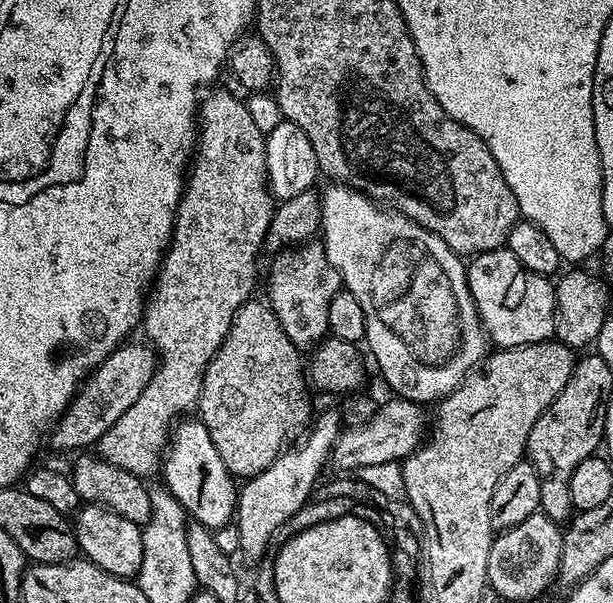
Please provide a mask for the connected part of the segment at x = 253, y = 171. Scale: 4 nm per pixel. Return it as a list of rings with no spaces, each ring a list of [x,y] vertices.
[[[211,90],[209,92],[211,95],[207,99],[205,96],[200,103],[200,126],[198,128],[196,150],[192,156],[186,182],[182,188],[178,211],[174,215],[174,232],[170,234],[170,245],[166,248],[166,254],[162,256],[162,265],[158,269],[158,274],[154,277],[152,290],[144,303],[144,327],[146,323],[147,335],[145,338],[152,344],[158,356],[158,369],[154,372],[152,381],[148,381],[148,389],[144,389],[144,393],[140,393],[139,399],[125,411],[124,417],[120,417],[120,421],[116,421],[116,425],[112,425],[112,429],[108,429],[108,433],[104,433],[104,437],[100,437],[96,444],[97,454],[101,455],[103,459],[112,461],[112,465],[120,465],[120,469],[128,469],[128,473],[143,477],[149,477],[149,475],[157,476],[159,474],[168,440],[176,424],[197,408],[206,367],[220,349],[220,345],[226,340],[226,335],[229,333],[230,326],[234,320],[234,314],[243,305],[251,302],[253,295],[250,294],[254,291],[254,278],[258,275],[258,254],[264,251],[266,234],[270,228],[270,222],[274,216],[274,208],[276,206],[276,200],[270,194],[266,173],[266,135],[256,127],[247,104],[242,99],[241,101],[238,100],[230,91],[213,91]]]

